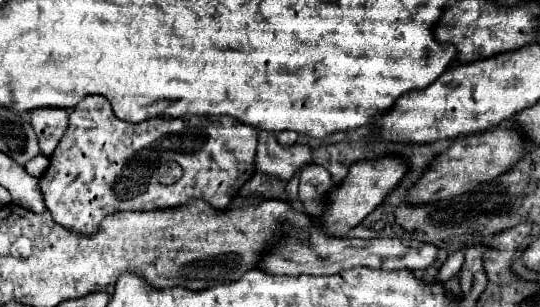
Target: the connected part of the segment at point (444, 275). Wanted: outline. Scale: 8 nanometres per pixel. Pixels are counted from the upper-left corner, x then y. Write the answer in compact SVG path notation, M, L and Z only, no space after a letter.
M463 250L451 252L451 254L447 256L447 260L445 260L445 264L439 268L437 280L439 280L441 284L445 284L449 278L453 278L453 276L459 272L461 264L463 264Z

